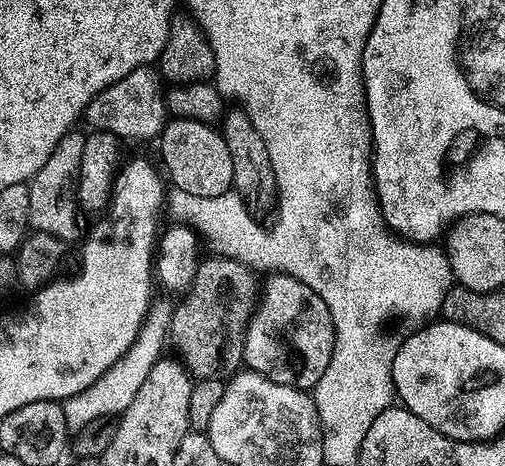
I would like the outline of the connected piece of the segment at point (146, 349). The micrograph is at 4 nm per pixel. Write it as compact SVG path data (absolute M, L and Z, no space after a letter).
M152 313L143 320L136 339L131 342L121 357L118 357L117 361L94 384L90 384L88 388L63 401L67 430L80 430L92 419L120 415L126 410L131 405L132 399L136 397L136 392L147 381L148 373L160 360L163 354L161 351L166 347L167 337L168 329L164 315L162 317L158 313L154 315Z

